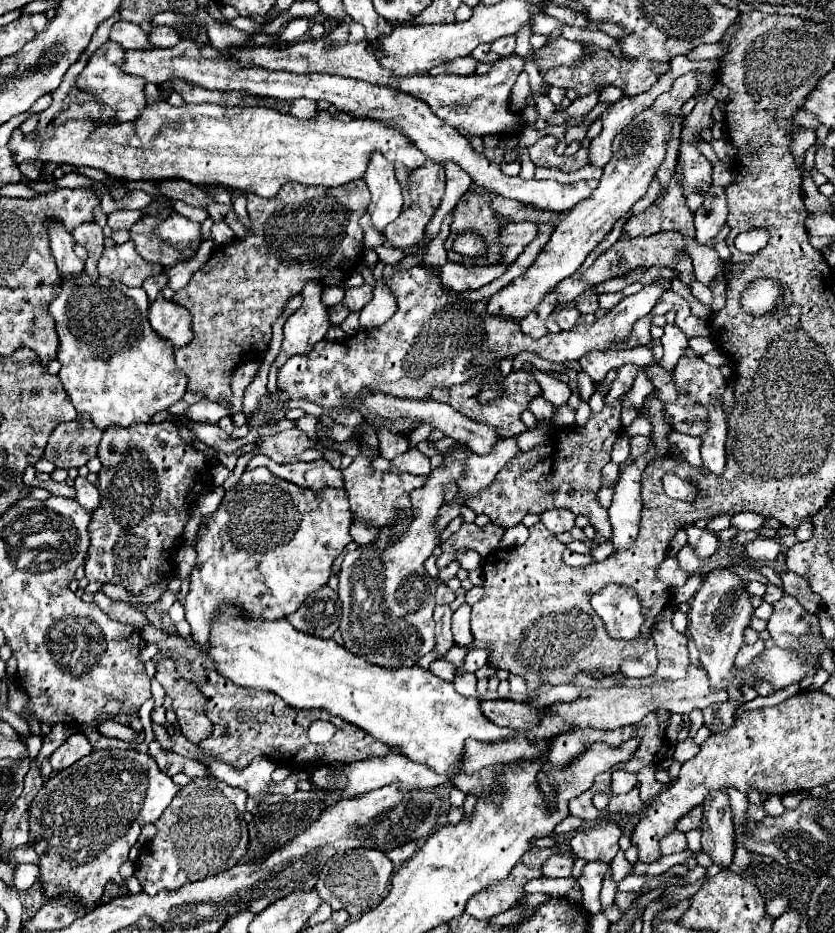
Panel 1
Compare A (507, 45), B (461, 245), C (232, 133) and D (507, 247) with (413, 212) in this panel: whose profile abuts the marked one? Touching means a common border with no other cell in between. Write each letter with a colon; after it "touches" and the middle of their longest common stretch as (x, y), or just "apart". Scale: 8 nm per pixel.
A: apart
B: apart
C: touches (420, 166)
D: apart

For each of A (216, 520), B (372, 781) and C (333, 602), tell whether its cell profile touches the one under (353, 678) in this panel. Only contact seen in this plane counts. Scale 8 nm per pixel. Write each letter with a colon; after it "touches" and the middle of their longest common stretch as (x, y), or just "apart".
A: touches (244, 614)
B: touches (423, 763)
C: touches (305, 632)

